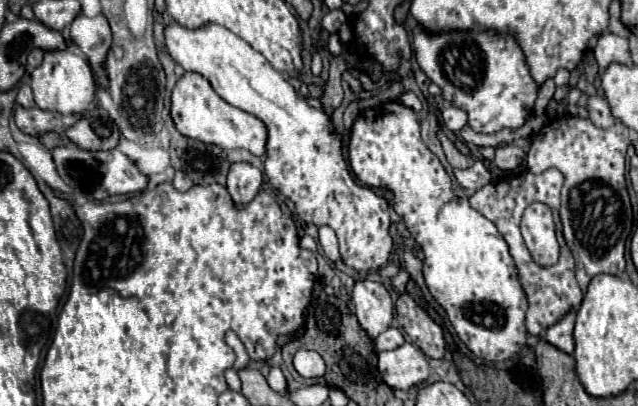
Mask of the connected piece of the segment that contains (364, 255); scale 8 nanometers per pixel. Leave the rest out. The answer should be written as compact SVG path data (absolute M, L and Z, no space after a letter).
M169 23L165 27L165 45L167 53L175 63L179 63L185 71L195 71L201 73L211 87L217 91L221 99L231 103L233 107L239 107L255 117L259 117L267 131L269 131L269 141L267 141L267 157L265 157L265 173L275 189L279 189L287 199L295 203L297 215L305 223L315 223L317 227L329 225L339 241L339 255L341 261L357 271L369 271L387 265L389 255L391 255L391 235L389 235L389 205L383 197L375 195L369 187L359 185L353 181L351 171L345 163L343 157L343 143L341 135L335 129L335 123L331 121L331 115L325 113L323 109L311 107L303 97L297 95L297 91L287 83L287 79L271 67L271 63L255 51L249 43L245 43L241 37L231 33L229 29L209 23L197 29L187 29L179 23Z

